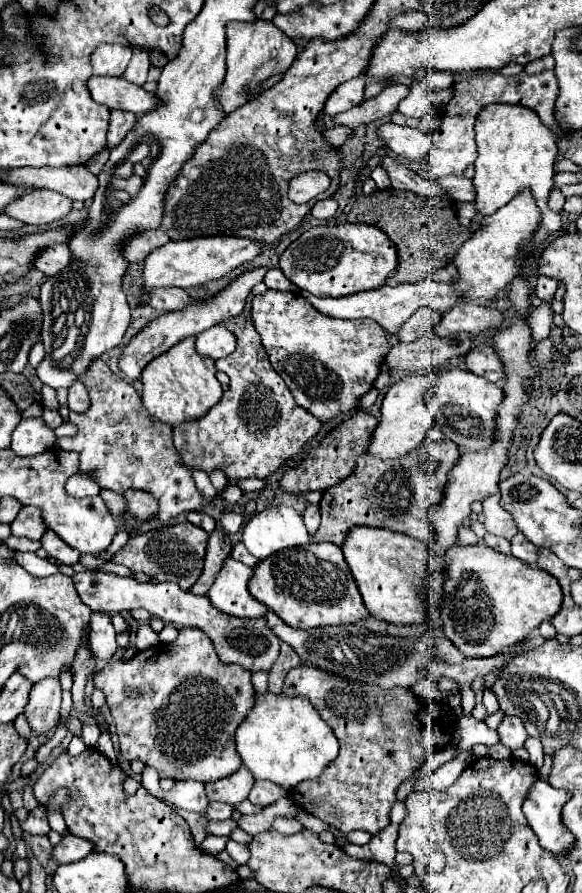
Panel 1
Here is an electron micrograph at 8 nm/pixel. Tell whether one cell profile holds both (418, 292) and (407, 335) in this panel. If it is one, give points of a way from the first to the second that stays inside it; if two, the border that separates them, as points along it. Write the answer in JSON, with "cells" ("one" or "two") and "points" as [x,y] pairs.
{"cells":"two","points":[[395,340],[405,321],[417,309],[429,306],[442,316]]}

